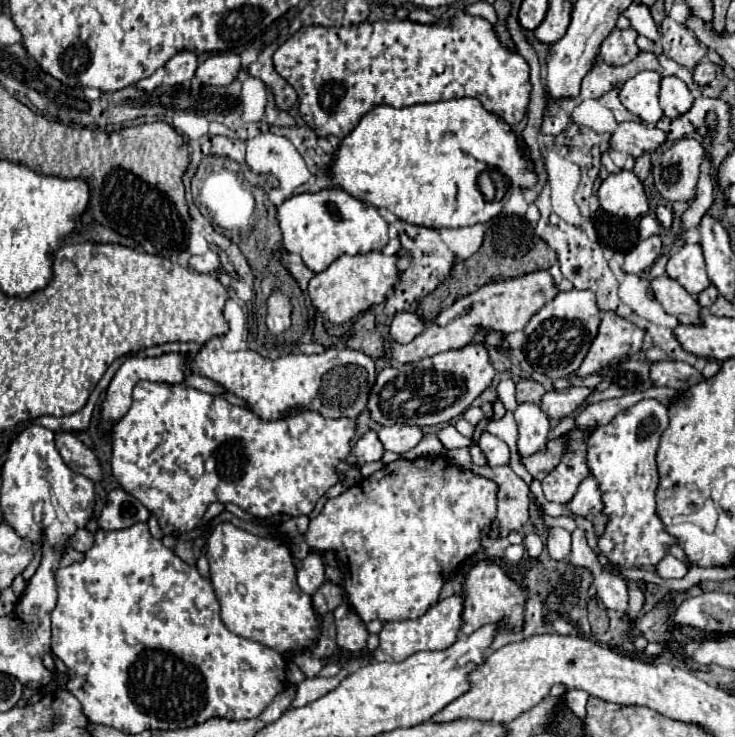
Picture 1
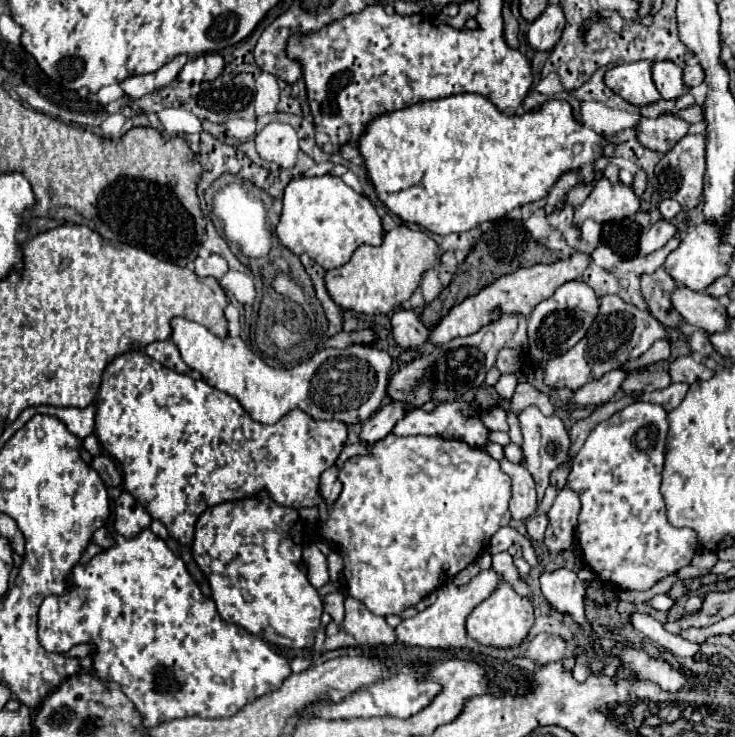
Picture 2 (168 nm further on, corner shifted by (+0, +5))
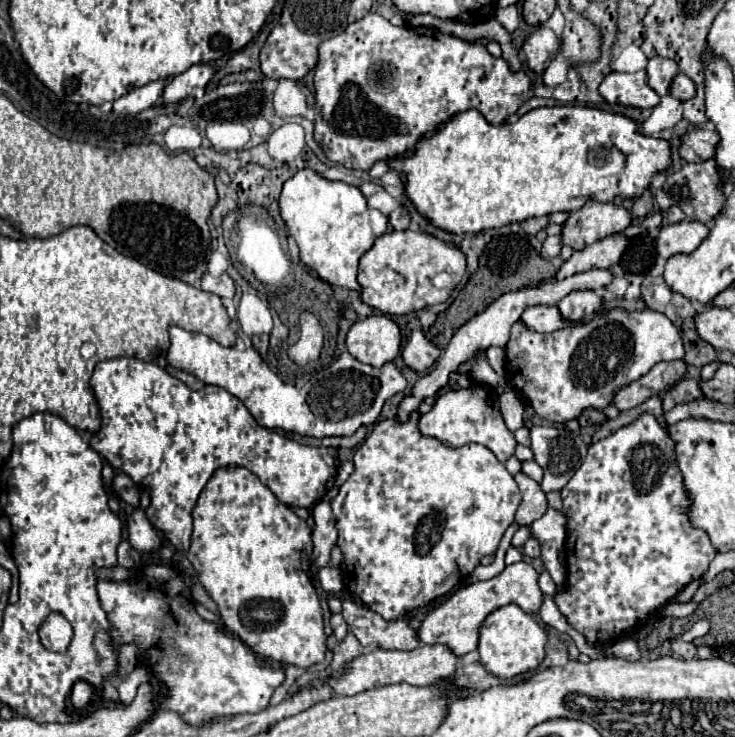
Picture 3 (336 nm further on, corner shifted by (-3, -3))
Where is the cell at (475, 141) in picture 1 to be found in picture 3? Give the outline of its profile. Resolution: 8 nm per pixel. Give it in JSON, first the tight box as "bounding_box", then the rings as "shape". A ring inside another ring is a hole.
{"bounding_box":[387,106,671,234],"shape":[[[587,106],[535,108],[515,124],[493,126],[479,110],[465,110],[445,120],[429,138],[421,138],[413,152],[387,160],[389,168],[405,178],[403,190],[421,216],[433,226],[453,234],[477,234],[511,222],[553,212],[575,212],[589,200],[609,202],[615,196],[637,198],[649,186],[651,176],[671,164],[669,144],[637,132],[637,124],[625,116]]]}

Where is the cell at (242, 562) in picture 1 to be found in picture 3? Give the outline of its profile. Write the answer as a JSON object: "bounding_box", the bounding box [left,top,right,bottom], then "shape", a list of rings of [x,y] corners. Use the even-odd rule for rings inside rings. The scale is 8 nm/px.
{"bounding_box":[185,468,327,668],"shape":[[[219,468],[213,474],[193,510],[193,538],[185,556],[193,564],[199,582],[217,604],[225,628],[239,636],[257,656],[273,658],[283,664],[297,664],[301,668],[323,660],[327,650],[323,614],[309,576],[311,530],[305,520],[289,506],[281,504],[247,468]]]}

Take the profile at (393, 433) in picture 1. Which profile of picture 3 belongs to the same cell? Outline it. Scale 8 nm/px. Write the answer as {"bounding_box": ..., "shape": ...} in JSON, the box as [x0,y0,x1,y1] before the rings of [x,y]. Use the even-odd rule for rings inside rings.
{"bounding_box":[419,386,515,462],"shape":[[[475,386],[469,390],[457,390],[457,392],[445,392],[437,398],[435,406],[431,412],[423,414],[419,418],[419,432],[423,436],[431,436],[437,438],[439,442],[443,442],[445,446],[465,446],[469,442],[481,444],[485,448],[489,448],[501,462],[505,462],[509,456],[513,456],[515,452],[515,438],[513,432],[505,426],[501,412],[499,412],[499,398],[495,394],[495,390],[485,390],[483,386]]]}

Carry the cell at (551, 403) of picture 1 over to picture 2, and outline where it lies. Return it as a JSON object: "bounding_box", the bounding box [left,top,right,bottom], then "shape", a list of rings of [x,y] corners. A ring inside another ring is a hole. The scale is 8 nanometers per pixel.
{"bounding_box":[574,368,626,406],"shape":[[[620,368],[612,370],[604,374],[600,380],[588,382],[584,388],[576,390],[574,402],[578,406],[600,406],[612,400],[620,392],[620,386],[624,380],[626,380],[626,370],[620,370]]]}

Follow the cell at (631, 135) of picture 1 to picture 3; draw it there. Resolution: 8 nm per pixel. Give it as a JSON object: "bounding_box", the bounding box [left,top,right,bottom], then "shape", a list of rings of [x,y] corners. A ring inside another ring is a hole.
{"bounding_box":[679,128,719,162],"shape":[[[705,128],[687,130],[681,136],[679,156],[683,162],[703,162],[707,158],[713,158],[713,150],[717,142],[719,138],[711,130],[705,130]]]}

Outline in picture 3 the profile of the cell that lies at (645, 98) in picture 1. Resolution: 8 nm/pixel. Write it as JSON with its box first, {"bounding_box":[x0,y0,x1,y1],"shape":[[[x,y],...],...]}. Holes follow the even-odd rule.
{"bounding_box":[599,72,659,108],"shape":[[[611,72],[603,78],[599,94],[609,104],[623,104],[633,108],[653,108],[659,104],[657,92],[647,84],[647,74],[641,72]]]}

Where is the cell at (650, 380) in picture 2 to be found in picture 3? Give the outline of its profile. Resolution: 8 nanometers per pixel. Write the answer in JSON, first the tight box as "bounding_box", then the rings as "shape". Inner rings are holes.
{"bounding_box":[663,378,701,410],"shape":[[[683,378],[683,380],[679,380],[675,386],[671,386],[665,392],[665,396],[663,396],[663,408],[671,410],[675,404],[689,402],[689,400],[695,400],[699,396],[701,396],[699,382],[693,380],[693,378]]]}

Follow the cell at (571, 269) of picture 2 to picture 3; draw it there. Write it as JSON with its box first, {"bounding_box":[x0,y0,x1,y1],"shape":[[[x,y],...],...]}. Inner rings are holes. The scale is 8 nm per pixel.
{"bounding_box":[551,236,627,280],"shape":[[[625,236],[603,238],[603,240],[583,248],[583,252],[573,252],[573,256],[561,264],[559,272],[551,280],[565,280],[573,274],[581,274],[591,268],[611,268],[613,264],[617,264],[621,260],[625,246],[627,246]]]}

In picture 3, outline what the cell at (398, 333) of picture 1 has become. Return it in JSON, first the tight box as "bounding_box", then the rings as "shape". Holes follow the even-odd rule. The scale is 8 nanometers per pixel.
{"bounding_box":[401,330,439,372],"shape":[[[413,330],[411,338],[407,340],[405,348],[401,350],[401,356],[405,360],[405,364],[417,372],[427,370],[437,358],[439,358],[439,348],[435,344],[431,344],[421,330]]]}

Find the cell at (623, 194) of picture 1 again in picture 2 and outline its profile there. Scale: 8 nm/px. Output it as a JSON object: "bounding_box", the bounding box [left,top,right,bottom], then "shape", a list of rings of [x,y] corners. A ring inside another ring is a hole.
{"bounding_box":[574,178,640,228],"shape":[[[600,178],[584,204],[574,212],[574,226],[580,228],[586,218],[596,222],[622,220],[636,214],[638,208],[640,200],[632,188],[624,186],[622,182],[612,184],[606,178]]]}

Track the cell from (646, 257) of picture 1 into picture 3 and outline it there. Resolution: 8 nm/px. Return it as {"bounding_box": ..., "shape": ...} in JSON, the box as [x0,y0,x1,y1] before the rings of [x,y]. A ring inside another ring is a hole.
{"bounding_box":[655,220,709,258],"shape":[[[689,220],[661,226],[661,232],[655,240],[657,254],[663,258],[671,258],[673,254],[681,254],[681,252],[689,254],[703,242],[707,232],[709,228],[705,224],[689,222]]]}

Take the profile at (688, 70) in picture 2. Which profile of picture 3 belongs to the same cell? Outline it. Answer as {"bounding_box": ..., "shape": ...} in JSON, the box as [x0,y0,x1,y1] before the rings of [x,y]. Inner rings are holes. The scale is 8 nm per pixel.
{"bounding_box":[671,74,697,102],"shape":[[[677,74],[675,76],[675,80],[671,84],[671,96],[675,96],[681,102],[685,102],[685,100],[693,98],[695,92],[697,92],[695,82],[689,76],[685,76],[685,74]]]}

